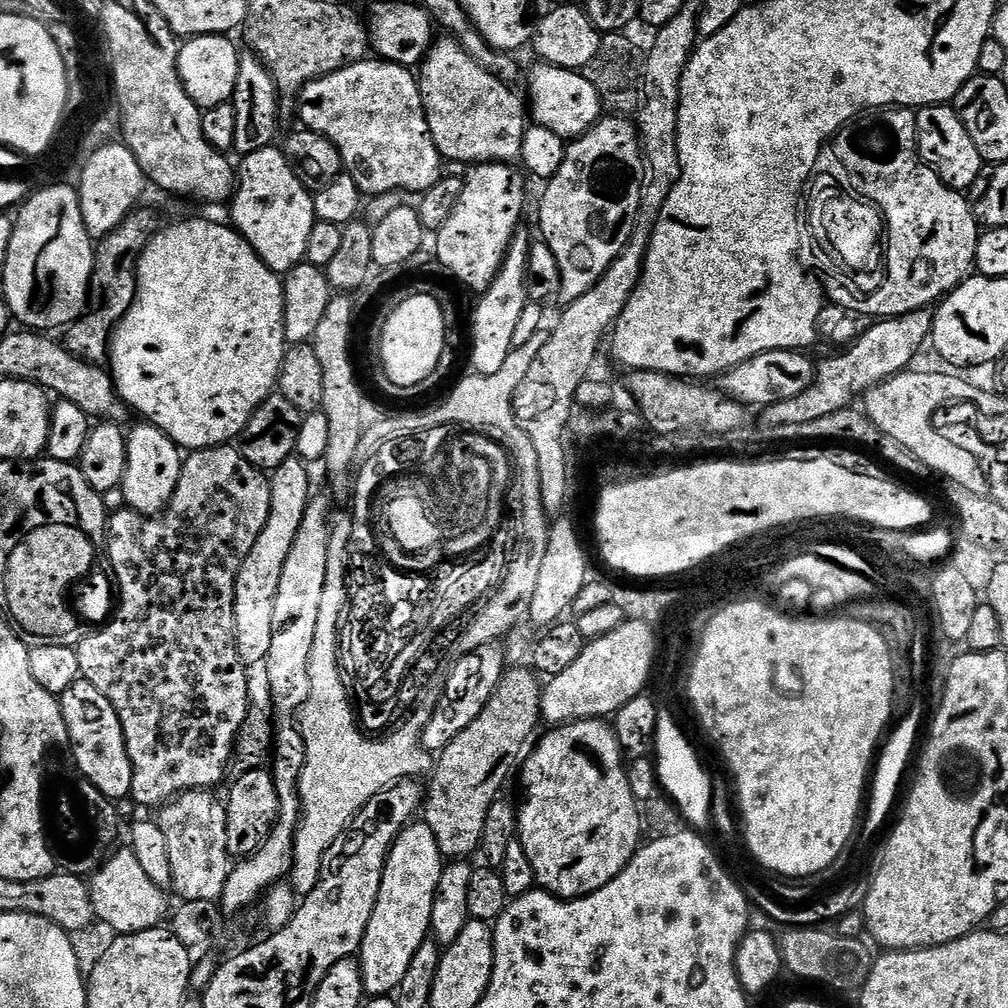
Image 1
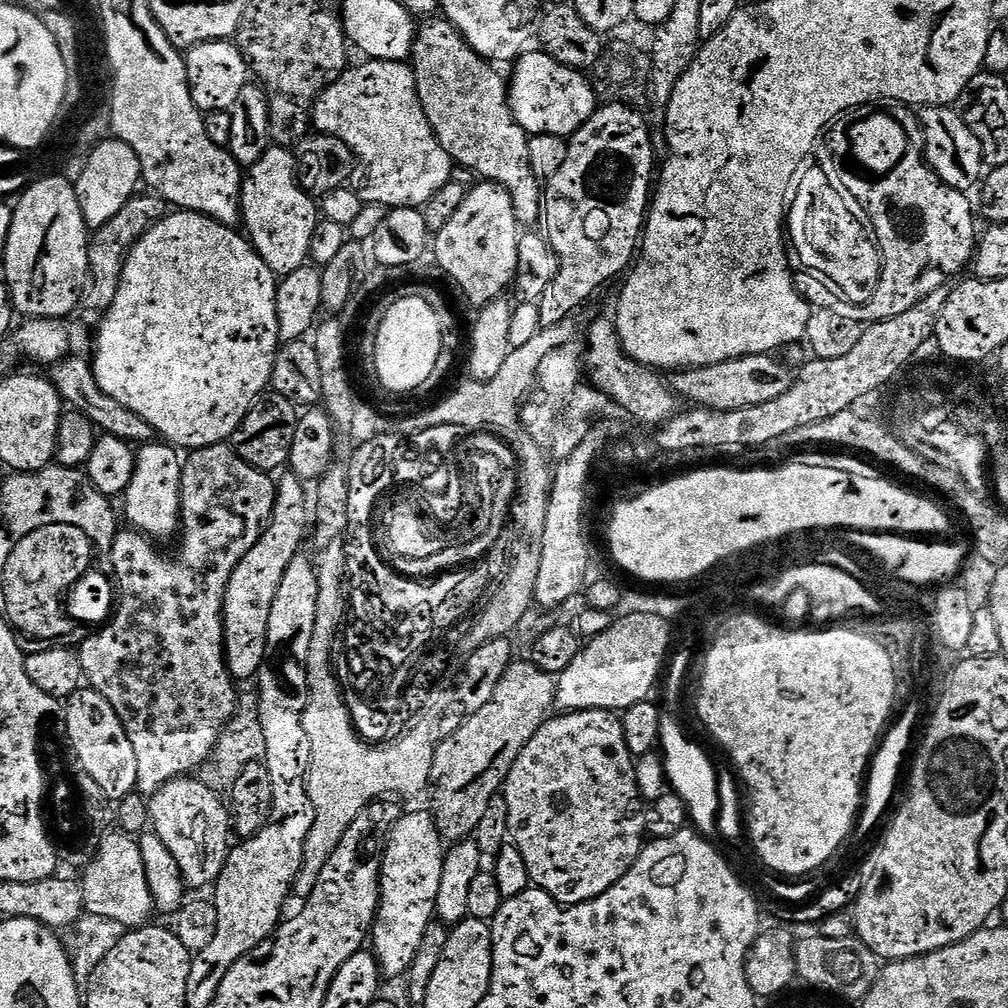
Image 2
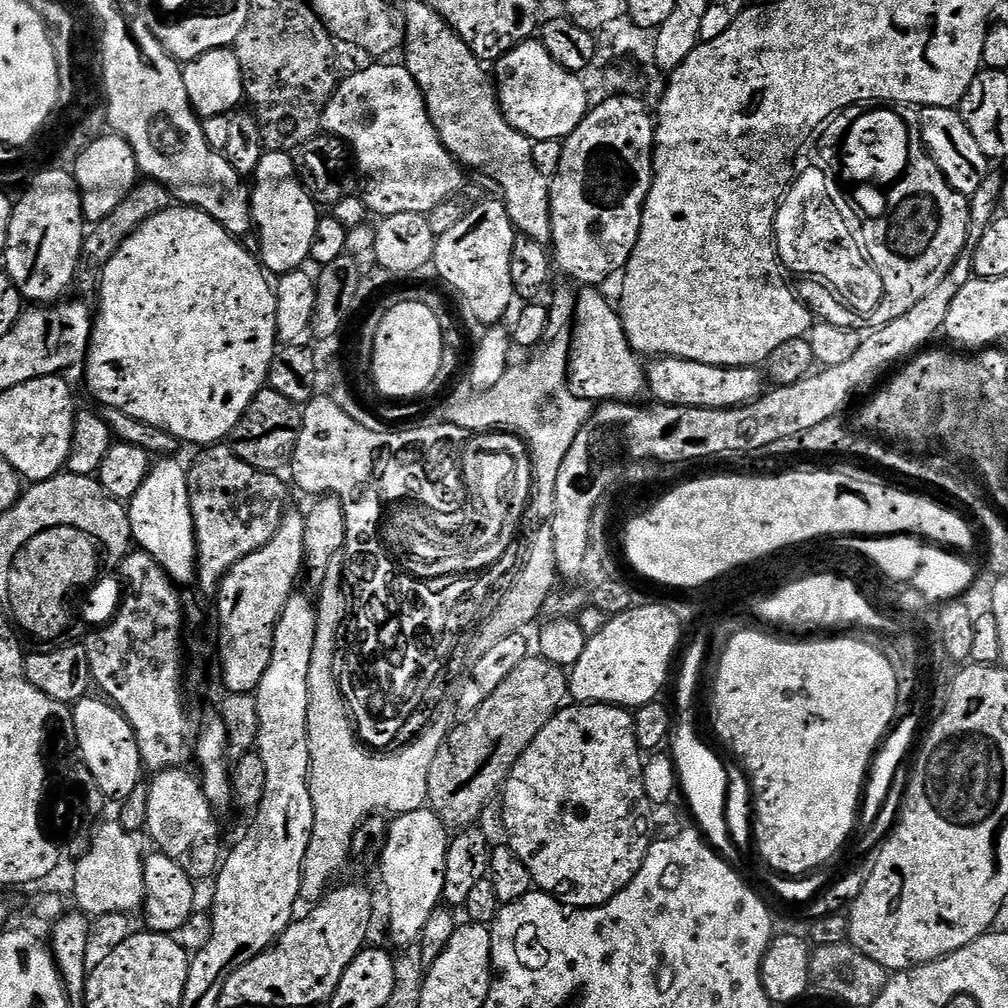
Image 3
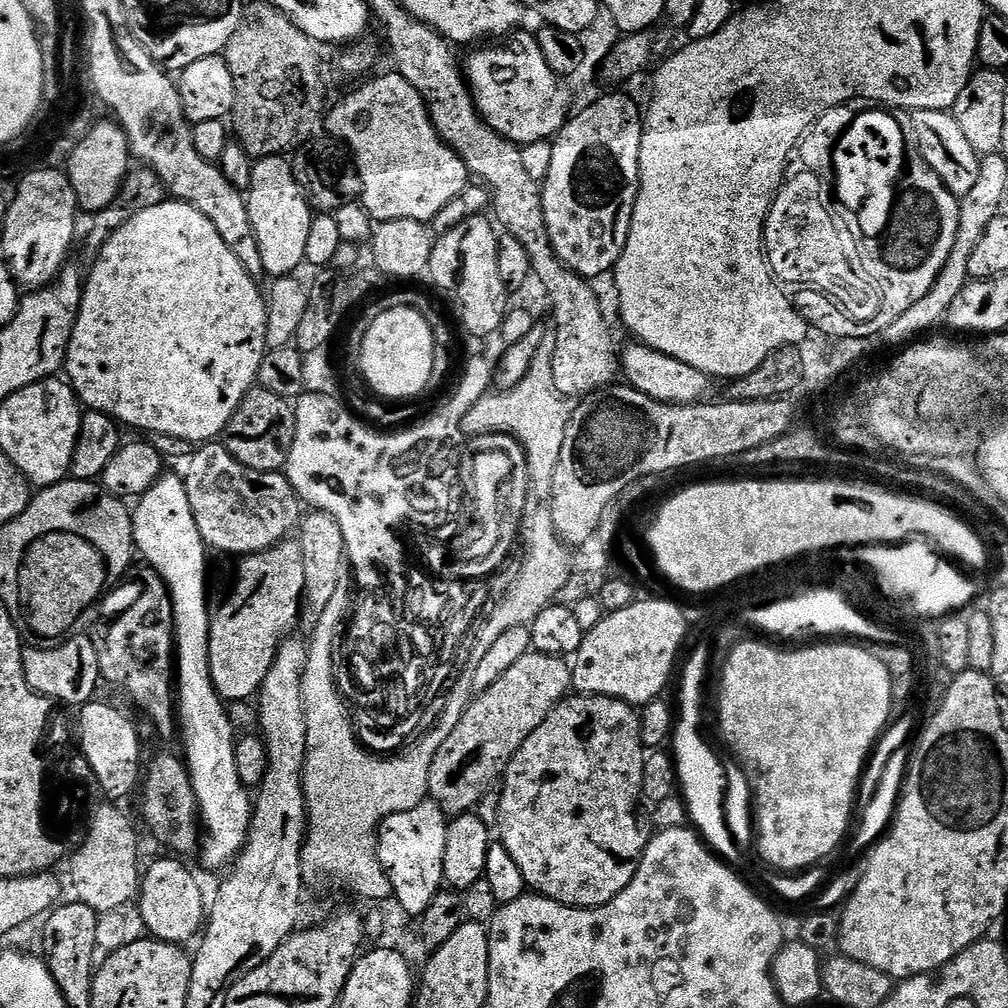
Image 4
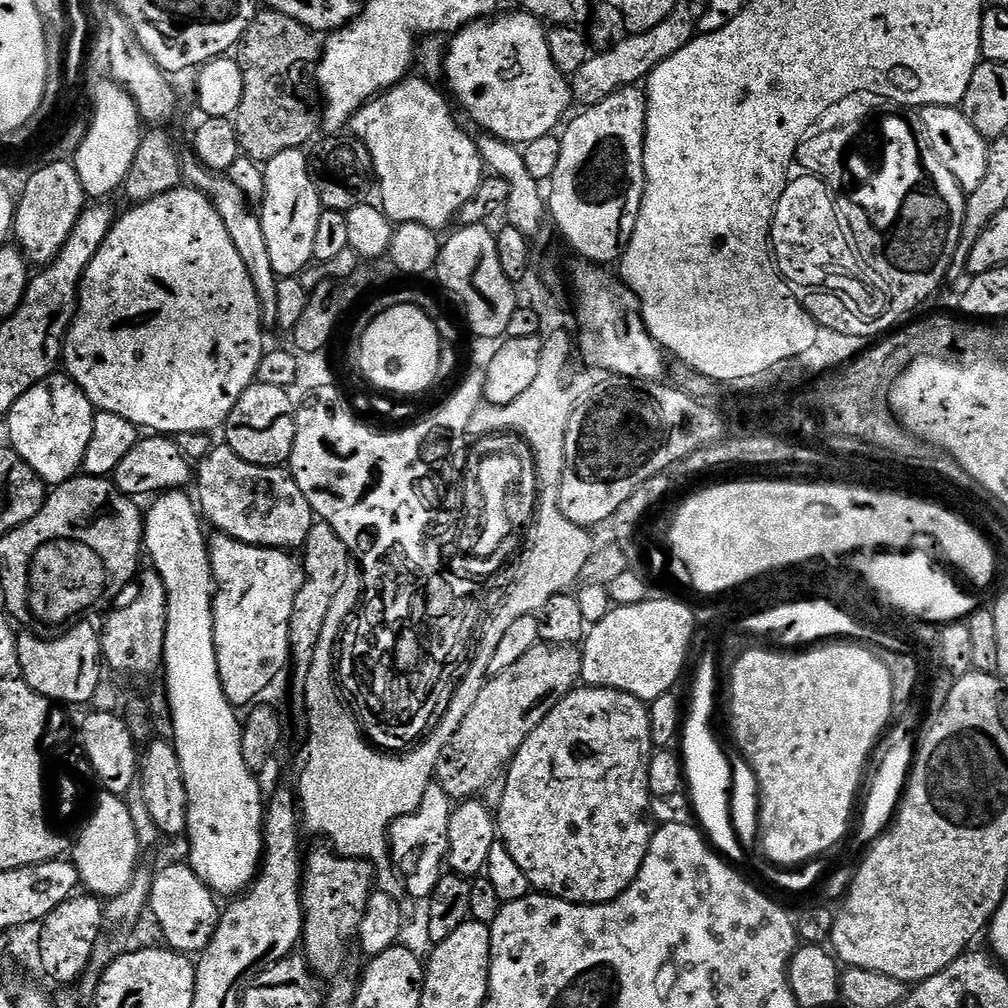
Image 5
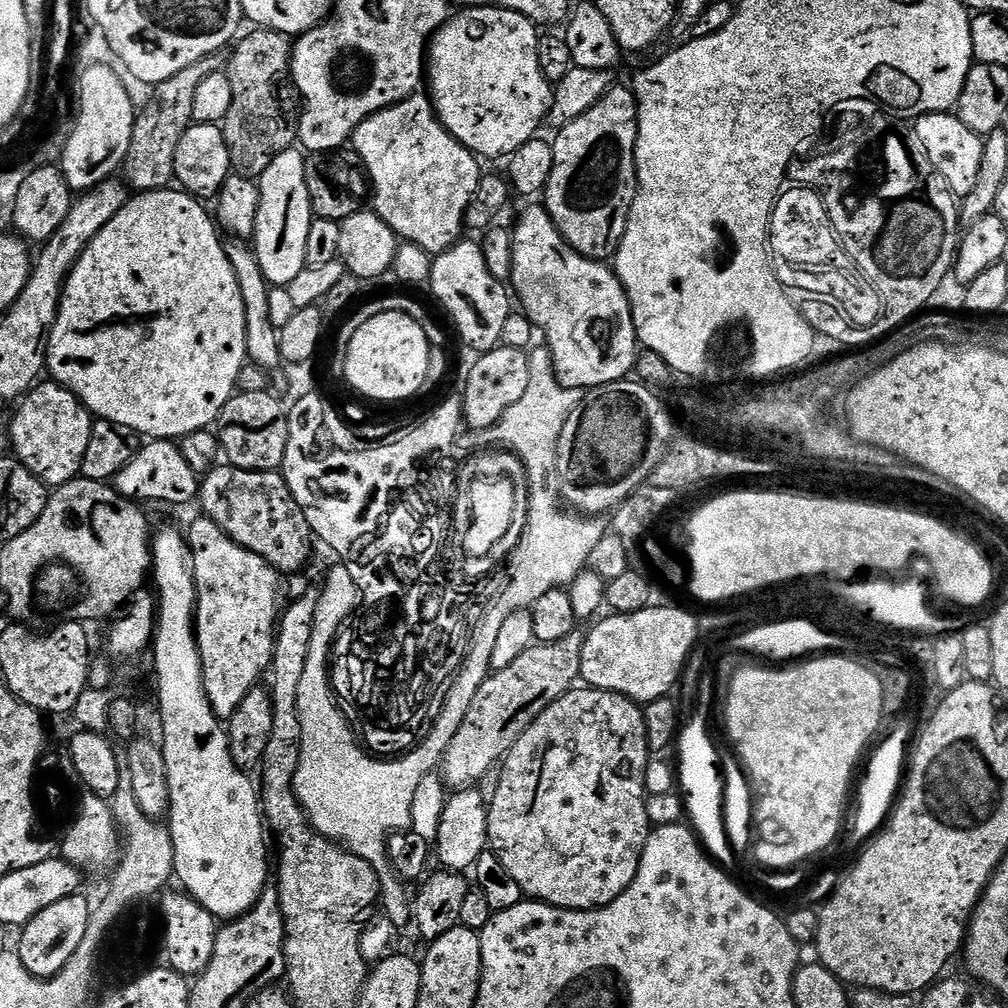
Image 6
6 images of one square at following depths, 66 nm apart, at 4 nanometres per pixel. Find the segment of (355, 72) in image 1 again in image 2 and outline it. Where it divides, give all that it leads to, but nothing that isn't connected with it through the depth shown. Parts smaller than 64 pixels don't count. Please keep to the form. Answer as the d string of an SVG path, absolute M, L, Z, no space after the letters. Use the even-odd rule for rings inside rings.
M369 59L361 68L349 67L343 76L328 85L327 90L313 104L312 124L317 133L336 136L342 142L346 142L353 157L359 163L360 160L364 163L360 185L355 189L364 205L380 204L389 210L420 208L453 179L454 163L450 154L439 144L430 122L427 121L419 102L415 74L407 63Z

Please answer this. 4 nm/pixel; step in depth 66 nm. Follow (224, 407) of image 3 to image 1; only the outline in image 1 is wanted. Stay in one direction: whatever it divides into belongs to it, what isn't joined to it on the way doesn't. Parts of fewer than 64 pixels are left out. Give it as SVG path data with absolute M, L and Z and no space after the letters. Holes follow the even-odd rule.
M180 220L177 224L161 227L160 231L153 236L152 240L146 246L146 250L140 255L140 261L136 267L136 297L130 306L130 310L122 318L122 322L116 327L116 331L112 334L112 343L110 345L110 371L112 374L112 382L116 385L116 392L123 403L127 404L133 413L136 412L137 417L143 418L147 423L160 428L170 437L175 444L179 444L184 450L199 450L201 448L214 448L217 446L227 445L229 442L235 441L239 437L240 432L246 426L246 422L250 422L250 418L254 414L254 410L259 404L265 400L267 396L273 395L274 389L277 387L277 380L280 376L280 368L283 366L283 358L286 351L286 341L284 339L284 282L277 273L272 272L262 262L262 258L258 258L258 254L244 240L243 236L236 231L235 227L229 226L227 223L215 224L212 220Z

